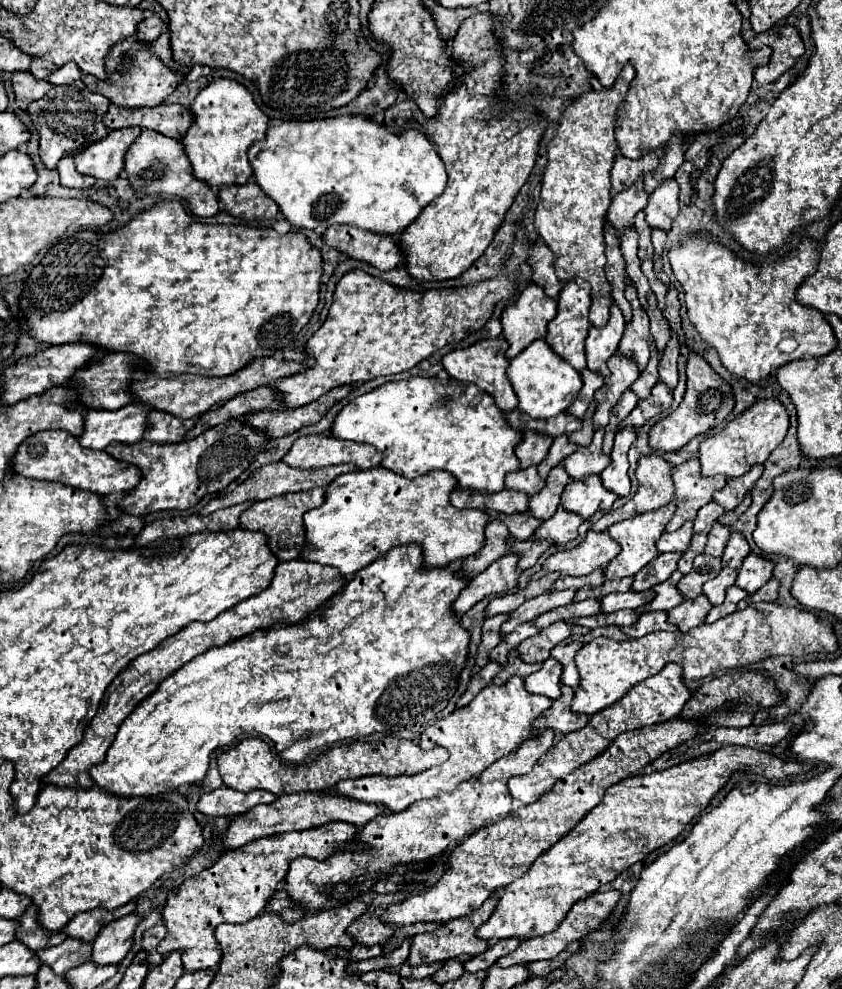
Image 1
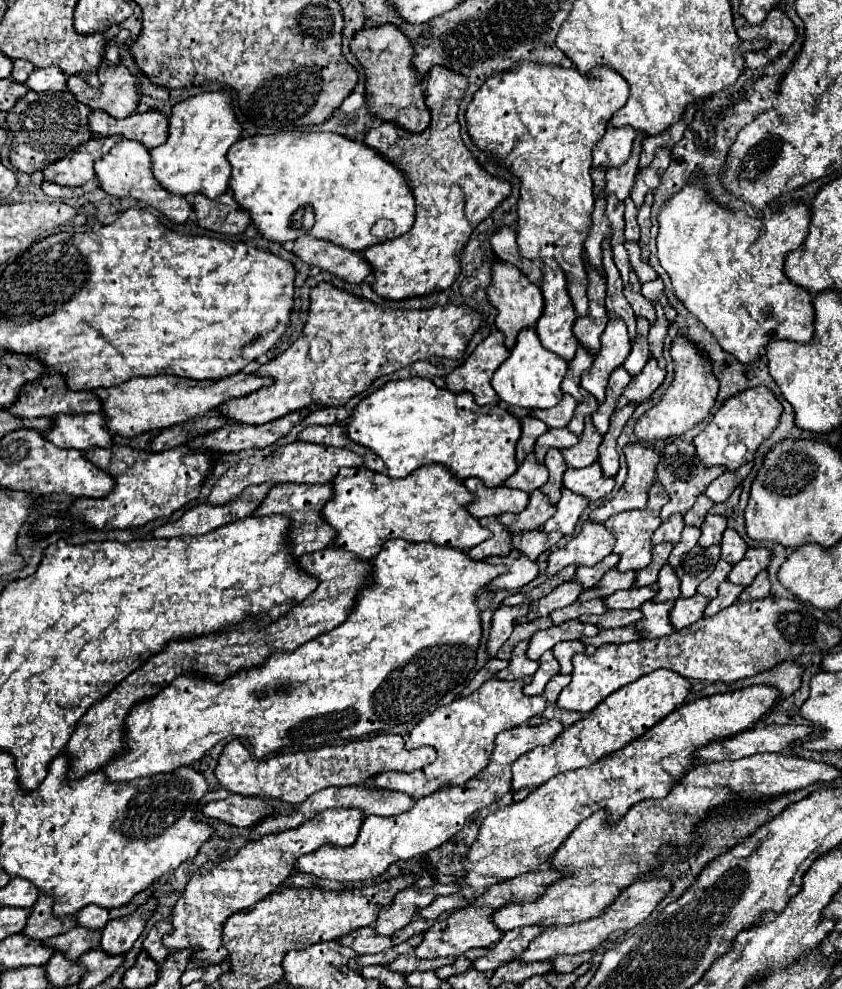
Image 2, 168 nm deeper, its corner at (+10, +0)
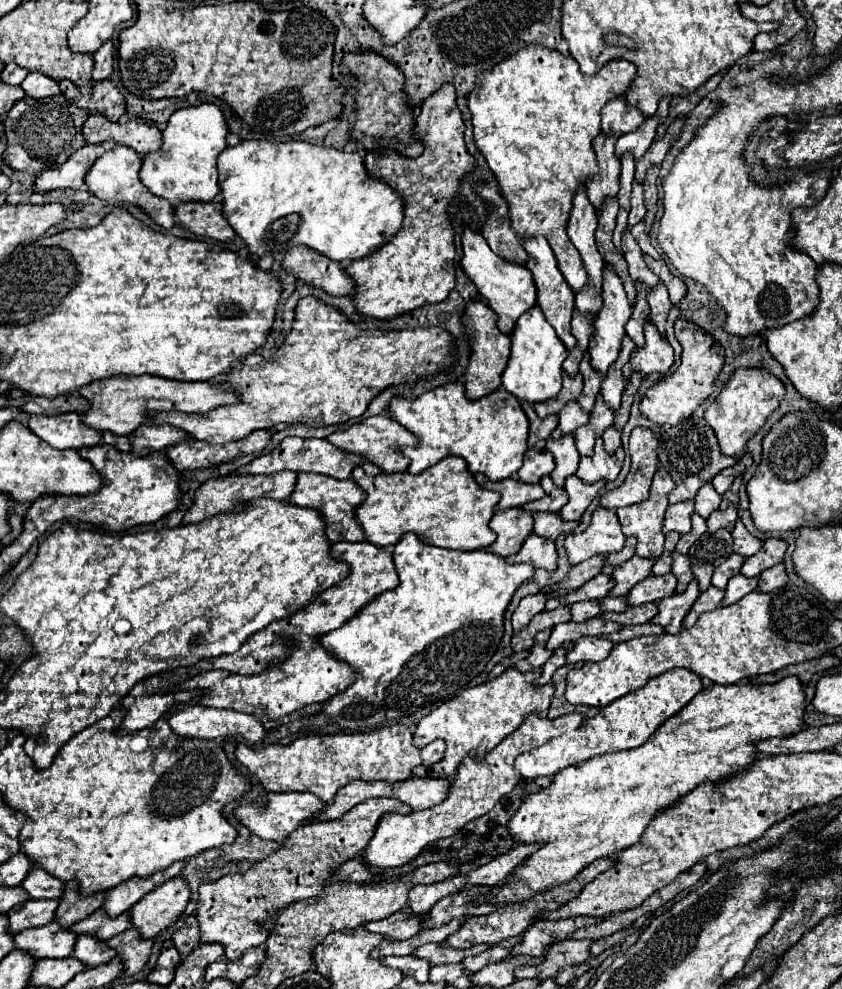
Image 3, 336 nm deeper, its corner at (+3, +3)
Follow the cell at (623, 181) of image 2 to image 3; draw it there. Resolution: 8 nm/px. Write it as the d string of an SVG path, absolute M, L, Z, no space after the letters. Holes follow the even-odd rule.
M653 116L649 120L645 120L635 132L629 132L629 134L623 134L619 140L617 140L617 154L619 158L623 154L633 154L633 158L641 158L645 154L645 150L649 150L651 142L655 140L655 130L659 126L659 118Z

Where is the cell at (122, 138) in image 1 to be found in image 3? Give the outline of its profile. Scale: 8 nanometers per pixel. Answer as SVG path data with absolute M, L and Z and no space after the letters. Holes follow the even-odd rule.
M117 142L85 144L83 148L73 152L65 164L43 170L43 174L35 182L35 190L37 192L49 192L49 190L57 190L57 188L85 190L85 174L91 170L91 166L103 152L107 152L115 146L117 146Z

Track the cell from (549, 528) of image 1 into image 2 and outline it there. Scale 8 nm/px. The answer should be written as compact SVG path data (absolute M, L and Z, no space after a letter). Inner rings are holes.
M562 487L562 499L556 503L558 511L554 517L550 517L544 525L542 531L560 531L564 535L570 535L578 523L578 517L582 515L582 511L588 507L588 499L582 495L572 493L570 489Z

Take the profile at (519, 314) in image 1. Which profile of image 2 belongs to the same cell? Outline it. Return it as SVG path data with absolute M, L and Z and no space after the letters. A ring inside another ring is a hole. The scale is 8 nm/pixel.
M496 259L496 263L492 265L492 281L486 287L486 299L498 311L496 327L504 333L506 349L514 347L516 335L518 335L520 329L536 325L536 321L538 321L538 317L542 315L542 309L544 309L544 299L542 299L540 287L530 283L514 265L510 265L502 259Z

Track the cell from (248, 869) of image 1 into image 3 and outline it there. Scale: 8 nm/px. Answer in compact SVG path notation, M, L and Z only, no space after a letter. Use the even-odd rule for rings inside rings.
M371 798L349 810L339 820L309 822L299 826L299 830L295 830L295 834L291 834L291 838L287 838L287 842L283 842L279 850L259 860L247 872L227 874L219 880L203 882L199 886L199 902L195 912L201 930L201 944L221 944L227 952L229 962L239 960L245 950L265 944L267 934L271 932L269 928L273 924L271 914L275 916L277 910L295 900L317 896L331 872L341 862L355 858L367 846L379 818L389 812L409 814L411 808L393 798Z

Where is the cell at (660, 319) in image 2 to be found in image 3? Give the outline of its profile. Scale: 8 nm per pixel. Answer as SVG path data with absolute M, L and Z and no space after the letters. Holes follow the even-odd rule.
M659 282L655 286L655 290L649 292L647 302L651 306L651 322L655 324L655 328L659 330L659 334L665 336L665 322L667 322L667 314L671 310L671 302L669 302L669 292L665 288L663 282Z

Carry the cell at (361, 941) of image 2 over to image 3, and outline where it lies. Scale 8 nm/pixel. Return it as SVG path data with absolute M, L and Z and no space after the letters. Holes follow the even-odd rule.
M407 908L403 912L397 912L385 920L377 920L377 922L369 922L363 928L367 932L375 932L385 936L387 940L403 940L409 936L415 936L421 930L421 918L413 918L413 916L405 916L409 914Z

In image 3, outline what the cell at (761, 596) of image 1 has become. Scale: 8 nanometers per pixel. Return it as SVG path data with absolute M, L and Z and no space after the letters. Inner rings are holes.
M777 564L773 568L767 568L761 576L759 576L759 584L757 588L761 592L773 592L777 588L783 588L787 584L787 574L785 574L785 568L783 564Z

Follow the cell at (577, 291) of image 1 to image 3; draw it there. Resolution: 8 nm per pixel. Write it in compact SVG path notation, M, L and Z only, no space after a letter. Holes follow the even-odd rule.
M543 236L523 240L523 244L525 244L527 254L529 254L527 268L531 270L533 280L535 280L535 286L537 286L537 304L543 310L547 322L555 328L559 340L567 346L567 350L571 350L577 344L575 336L571 334L571 318L573 318L573 310L575 310L575 292L567 286L563 274L559 272L559 266L557 266L557 260L553 256L553 250L551 250L549 242Z

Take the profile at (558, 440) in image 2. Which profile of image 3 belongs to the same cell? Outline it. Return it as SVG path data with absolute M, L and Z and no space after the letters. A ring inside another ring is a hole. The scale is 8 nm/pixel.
M573 400L569 402L561 412L559 412L559 434L573 434L579 426L585 426L589 420L589 416L579 408L579 404Z

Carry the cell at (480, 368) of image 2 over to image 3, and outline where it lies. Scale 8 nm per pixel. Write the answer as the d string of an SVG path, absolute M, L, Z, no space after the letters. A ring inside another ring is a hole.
M483 302L467 304L465 318L467 318L467 322L465 322L467 332L473 336L473 352L469 358L469 368L465 372L465 396L469 400L479 400L501 386L501 374L503 374L505 364L509 360L511 340L509 340L509 336L499 332L495 312Z

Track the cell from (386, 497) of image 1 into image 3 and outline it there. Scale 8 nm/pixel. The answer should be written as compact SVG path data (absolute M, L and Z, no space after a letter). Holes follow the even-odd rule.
M447 456L417 476L413 476L409 472L399 472L399 474L383 474L381 472L377 476L369 476L369 474L365 474L365 470L361 466L355 466L355 470L351 472L351 478L367 494L365 502L361 506L357 506L355 518L363 528L365 540L377 548L393 546L405 532L417 534L423 544L433 544L433 546L453 548L453 550L487 548L497 538L495 532L489 528L489 520L495 514L499 494L481 488L475 482L473 474L467 470L467 462L459 456Z

